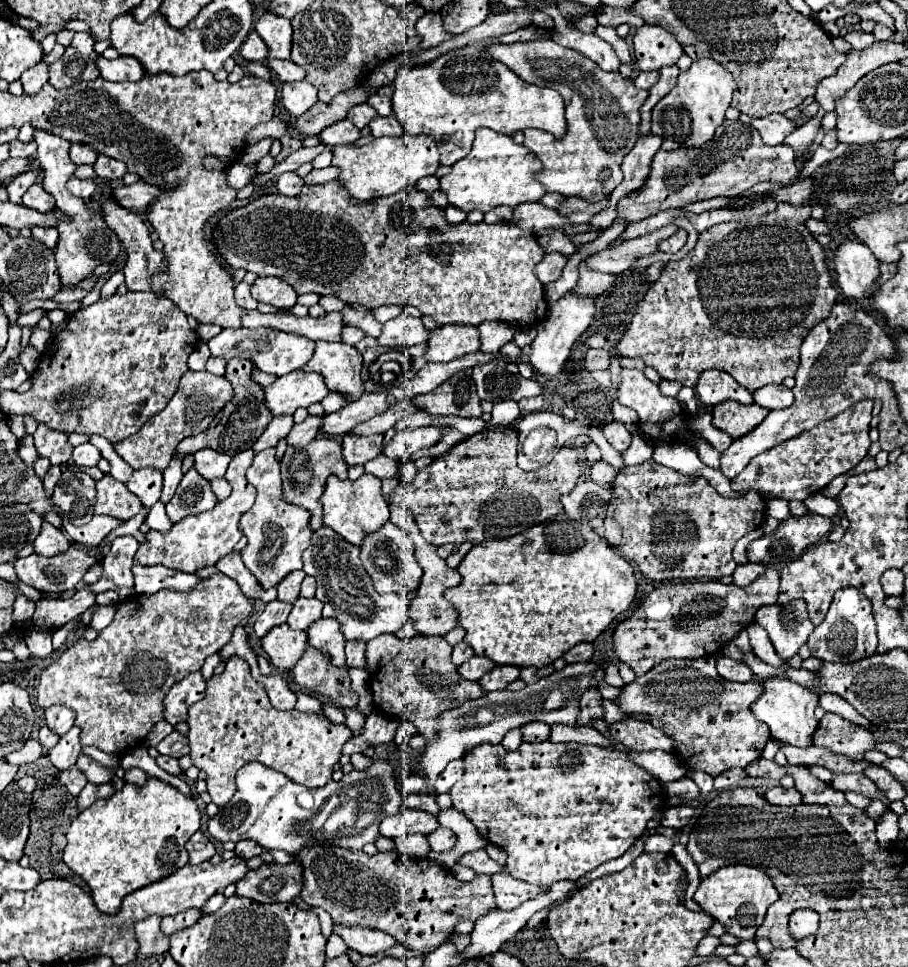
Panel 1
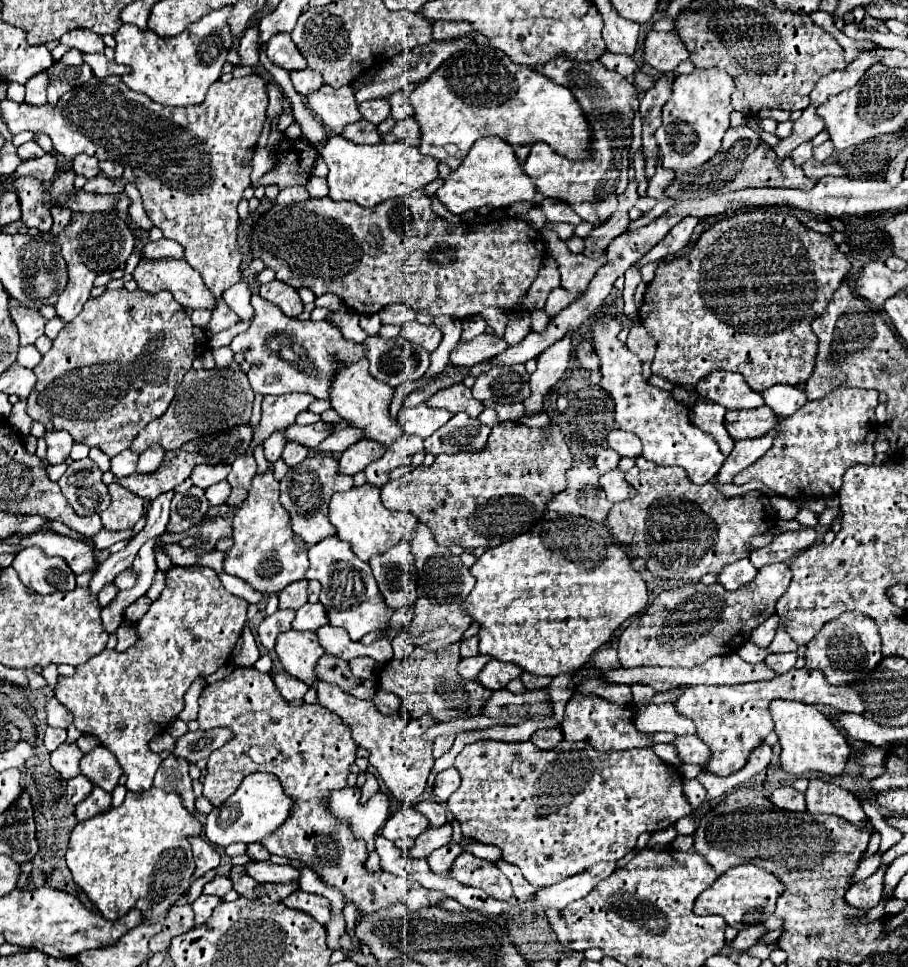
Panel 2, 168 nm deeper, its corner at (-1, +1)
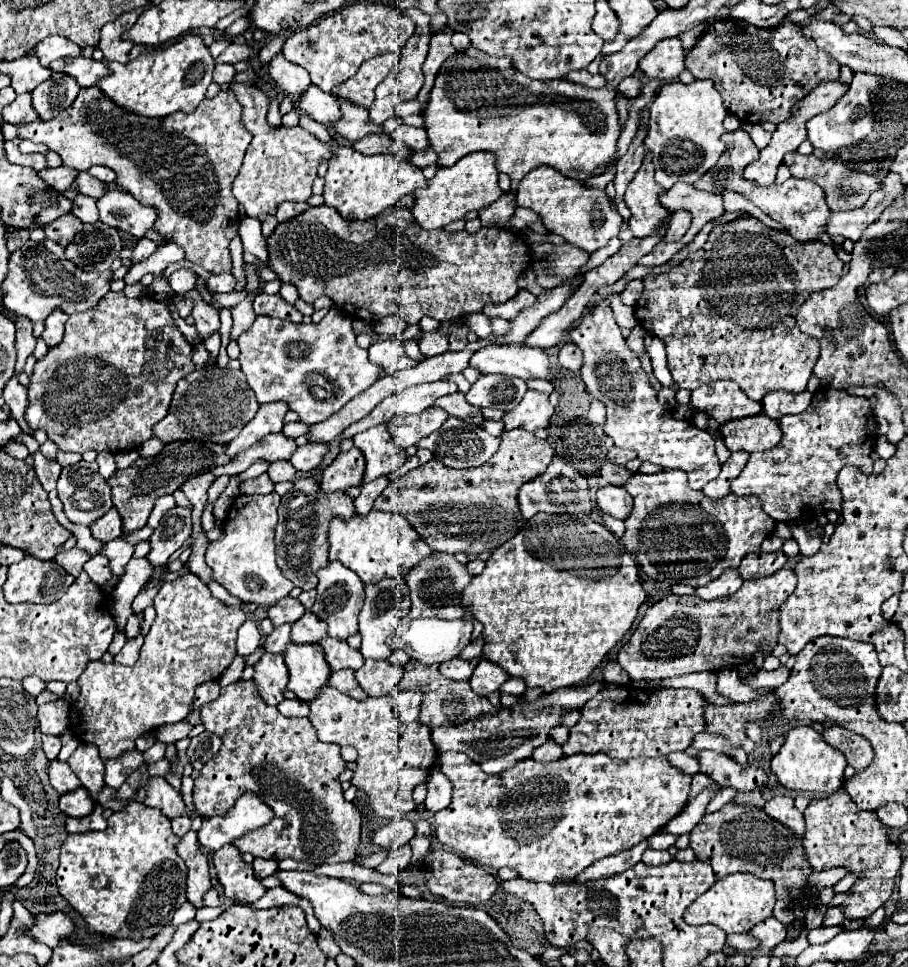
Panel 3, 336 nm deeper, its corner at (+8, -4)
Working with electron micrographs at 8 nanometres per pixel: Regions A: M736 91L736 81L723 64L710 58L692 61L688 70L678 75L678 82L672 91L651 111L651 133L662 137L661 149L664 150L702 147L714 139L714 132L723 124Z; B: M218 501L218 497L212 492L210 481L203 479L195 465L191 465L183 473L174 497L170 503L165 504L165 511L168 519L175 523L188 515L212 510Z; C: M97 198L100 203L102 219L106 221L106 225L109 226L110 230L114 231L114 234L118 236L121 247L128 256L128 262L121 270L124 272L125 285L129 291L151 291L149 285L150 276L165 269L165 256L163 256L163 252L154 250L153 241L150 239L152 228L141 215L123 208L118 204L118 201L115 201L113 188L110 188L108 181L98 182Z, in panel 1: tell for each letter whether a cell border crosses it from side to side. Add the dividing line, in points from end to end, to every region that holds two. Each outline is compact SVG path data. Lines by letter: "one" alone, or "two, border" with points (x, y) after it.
A: one
B: one
C: one

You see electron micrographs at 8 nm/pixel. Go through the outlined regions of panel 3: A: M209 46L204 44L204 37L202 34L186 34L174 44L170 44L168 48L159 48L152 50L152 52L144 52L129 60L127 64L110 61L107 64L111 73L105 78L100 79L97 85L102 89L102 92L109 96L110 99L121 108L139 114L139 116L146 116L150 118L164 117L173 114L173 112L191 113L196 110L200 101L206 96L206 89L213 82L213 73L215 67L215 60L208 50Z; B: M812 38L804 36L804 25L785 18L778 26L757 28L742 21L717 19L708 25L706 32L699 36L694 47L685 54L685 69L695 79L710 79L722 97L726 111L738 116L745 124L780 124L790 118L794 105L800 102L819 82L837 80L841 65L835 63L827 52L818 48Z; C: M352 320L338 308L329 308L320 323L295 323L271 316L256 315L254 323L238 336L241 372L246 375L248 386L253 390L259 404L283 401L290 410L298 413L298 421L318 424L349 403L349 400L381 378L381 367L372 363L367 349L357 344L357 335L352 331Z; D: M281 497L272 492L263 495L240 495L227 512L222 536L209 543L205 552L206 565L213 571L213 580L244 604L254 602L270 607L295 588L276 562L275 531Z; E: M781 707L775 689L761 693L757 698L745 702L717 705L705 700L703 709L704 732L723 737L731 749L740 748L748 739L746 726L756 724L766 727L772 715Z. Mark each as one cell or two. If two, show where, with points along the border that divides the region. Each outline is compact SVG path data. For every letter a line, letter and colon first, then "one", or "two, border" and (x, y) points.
A: one
B: one
C: one
D: one
E: one

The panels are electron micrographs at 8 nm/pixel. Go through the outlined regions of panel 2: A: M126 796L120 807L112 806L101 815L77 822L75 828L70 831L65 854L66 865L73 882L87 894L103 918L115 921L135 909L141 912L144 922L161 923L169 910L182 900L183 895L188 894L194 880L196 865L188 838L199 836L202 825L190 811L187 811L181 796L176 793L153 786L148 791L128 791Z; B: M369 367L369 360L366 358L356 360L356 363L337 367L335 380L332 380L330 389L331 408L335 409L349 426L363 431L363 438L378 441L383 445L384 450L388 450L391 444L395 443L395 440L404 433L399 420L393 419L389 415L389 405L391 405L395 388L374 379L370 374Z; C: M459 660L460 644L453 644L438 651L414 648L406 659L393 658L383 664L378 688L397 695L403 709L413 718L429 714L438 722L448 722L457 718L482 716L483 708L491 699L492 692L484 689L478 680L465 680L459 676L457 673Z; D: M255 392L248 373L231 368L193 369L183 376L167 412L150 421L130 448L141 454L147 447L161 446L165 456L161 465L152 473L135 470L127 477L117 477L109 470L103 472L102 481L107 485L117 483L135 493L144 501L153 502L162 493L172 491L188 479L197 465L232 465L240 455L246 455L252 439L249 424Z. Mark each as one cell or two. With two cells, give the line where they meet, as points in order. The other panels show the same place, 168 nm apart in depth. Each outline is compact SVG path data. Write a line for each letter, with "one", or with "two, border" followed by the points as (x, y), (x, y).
A: one
B: one
C: one
D: two, border (248, 424), (241, 423), (216, 433), (203, 435), (193, 442), (165, 452)

